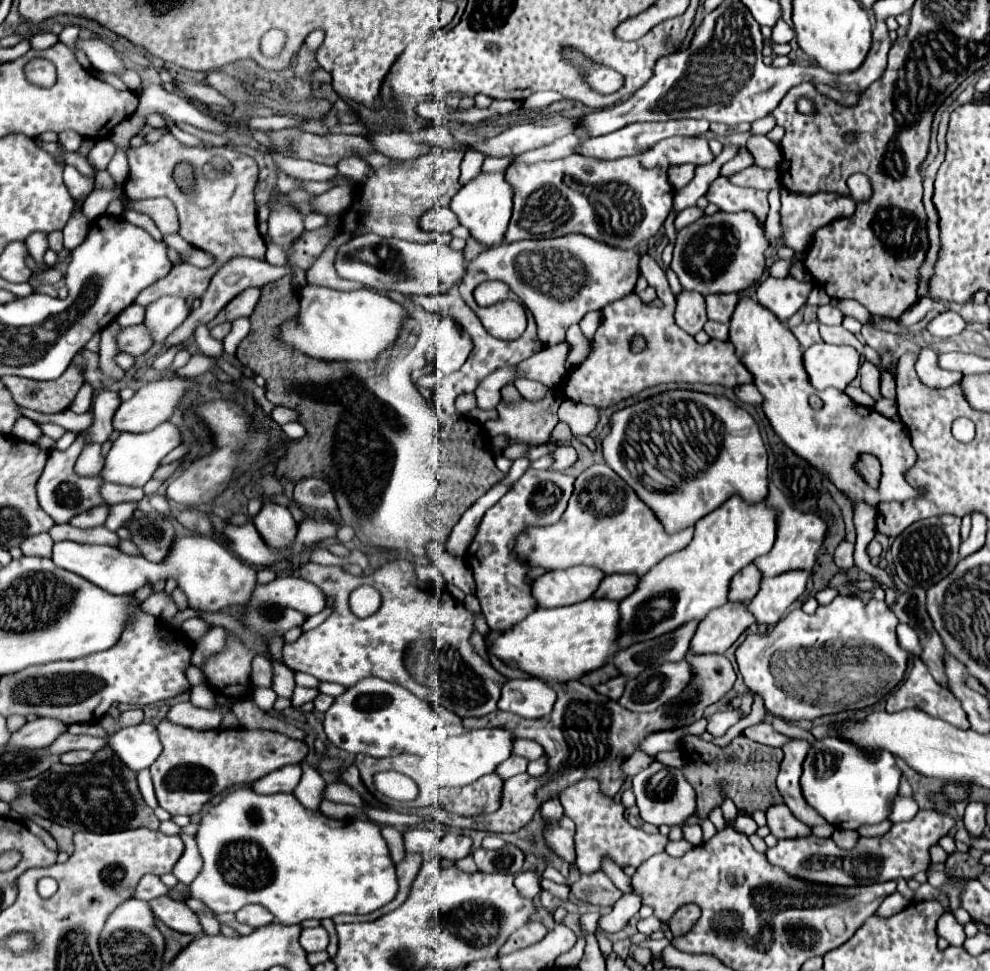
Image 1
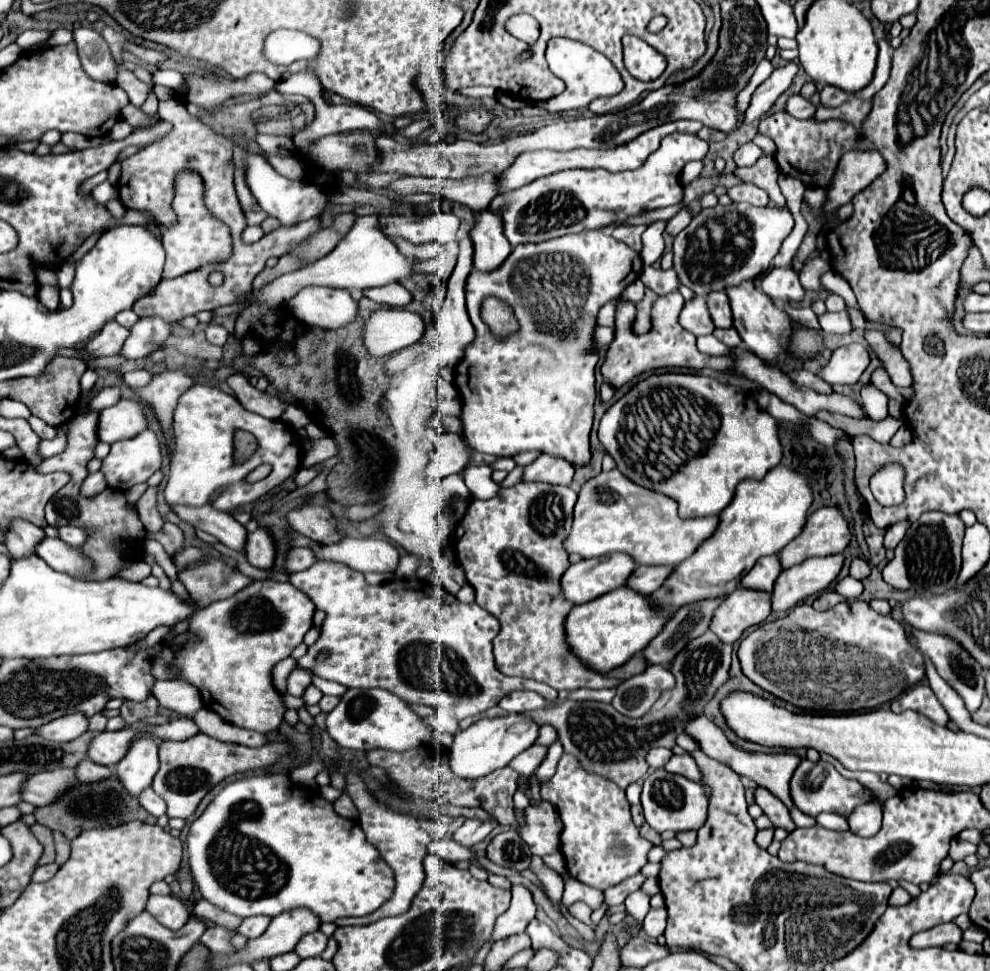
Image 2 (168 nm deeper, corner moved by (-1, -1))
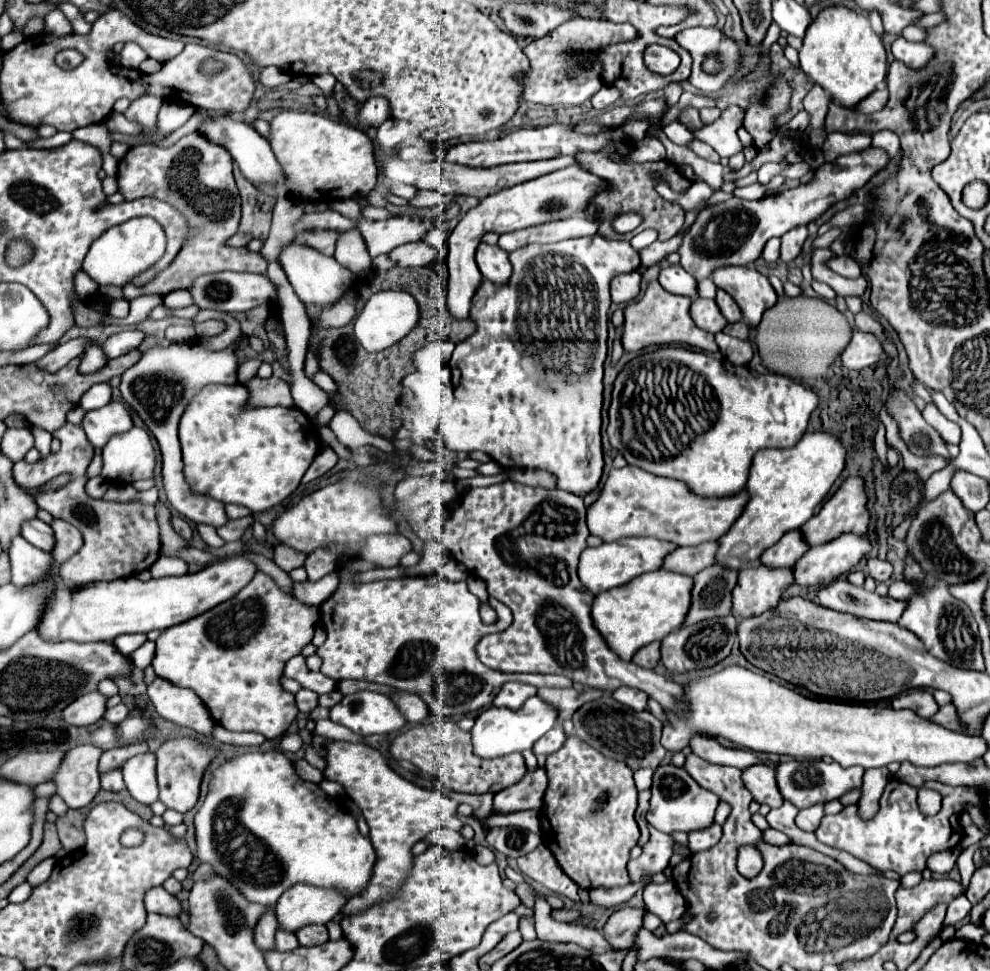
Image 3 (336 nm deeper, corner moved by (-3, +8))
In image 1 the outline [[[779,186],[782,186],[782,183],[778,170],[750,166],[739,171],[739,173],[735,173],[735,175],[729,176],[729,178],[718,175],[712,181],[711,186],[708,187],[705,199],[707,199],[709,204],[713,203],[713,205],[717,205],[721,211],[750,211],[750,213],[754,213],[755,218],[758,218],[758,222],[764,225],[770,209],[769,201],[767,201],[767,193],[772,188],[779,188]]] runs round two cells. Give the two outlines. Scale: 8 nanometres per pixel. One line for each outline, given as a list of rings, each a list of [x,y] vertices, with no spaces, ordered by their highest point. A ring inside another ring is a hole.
[[[750,166],[731,175],[728,178],[735,185],[753,187],[769,192],[772,188],[782,186],[780,175],[776,169],[762,169],[759,166]]]
[[[718,175],[708,187],[705,199],[709,204],[717,205],[721,211],[750,211],[764,225],[770,209],[767,193],[765,190],[735,185],[726,176]]]

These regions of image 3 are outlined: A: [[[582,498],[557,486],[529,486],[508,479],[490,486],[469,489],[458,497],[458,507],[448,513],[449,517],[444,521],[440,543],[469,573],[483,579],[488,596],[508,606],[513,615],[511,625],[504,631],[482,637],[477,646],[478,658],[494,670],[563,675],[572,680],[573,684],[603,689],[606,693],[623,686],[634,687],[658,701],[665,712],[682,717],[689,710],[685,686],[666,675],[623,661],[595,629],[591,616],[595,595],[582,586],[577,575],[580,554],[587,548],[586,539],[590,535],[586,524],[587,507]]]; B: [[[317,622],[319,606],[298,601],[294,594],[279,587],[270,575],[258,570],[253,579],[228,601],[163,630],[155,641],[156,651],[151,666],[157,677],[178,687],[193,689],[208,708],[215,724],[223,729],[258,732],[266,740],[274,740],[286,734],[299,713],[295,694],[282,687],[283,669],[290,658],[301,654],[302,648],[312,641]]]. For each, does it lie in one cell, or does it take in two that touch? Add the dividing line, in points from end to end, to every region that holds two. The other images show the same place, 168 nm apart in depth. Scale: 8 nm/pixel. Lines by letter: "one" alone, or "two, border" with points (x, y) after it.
A: one
B: one

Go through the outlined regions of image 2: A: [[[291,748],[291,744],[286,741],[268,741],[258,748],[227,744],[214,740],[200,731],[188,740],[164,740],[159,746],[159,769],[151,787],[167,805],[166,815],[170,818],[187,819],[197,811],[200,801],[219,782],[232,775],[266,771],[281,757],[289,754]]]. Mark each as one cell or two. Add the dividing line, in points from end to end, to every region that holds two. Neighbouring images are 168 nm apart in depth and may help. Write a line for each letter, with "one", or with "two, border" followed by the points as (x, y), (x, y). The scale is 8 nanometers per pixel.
A: one

